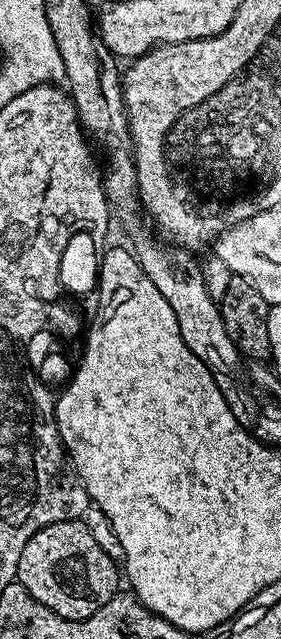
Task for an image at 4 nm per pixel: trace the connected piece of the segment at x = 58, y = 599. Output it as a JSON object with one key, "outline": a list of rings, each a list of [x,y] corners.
{"outline":[[[77,519],[50,523],[34,534],[26,547],[22,547],[22,559],[18,559],[16,580],[22,587],[26,587],[26,591],[30,591],[30,595],[34,595],[34,599],[38,599],[38,603],[50,607],[50,611],[71,621],[81,621],[94,615],[94,611],[98,611],[118,592],[122,585],[122,573],[117,562],[112,561],[110,555],[102,551],[102,547],[98,547],[94,535],[90,535],[83,520]]]}

